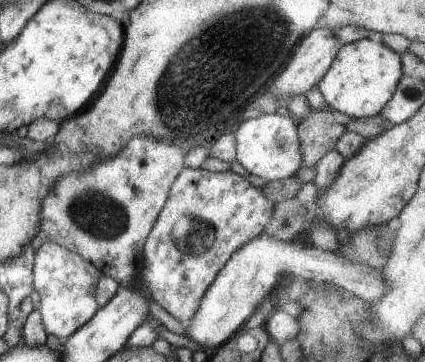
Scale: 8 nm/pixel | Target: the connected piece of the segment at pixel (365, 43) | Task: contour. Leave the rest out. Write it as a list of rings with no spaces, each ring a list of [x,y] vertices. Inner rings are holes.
[[[369,38],[342,45],[331,67],[318,83],[325,101],[336,111],[352,118],[376,116],[387,105],[397,83],[403,77],[400,55]]]

